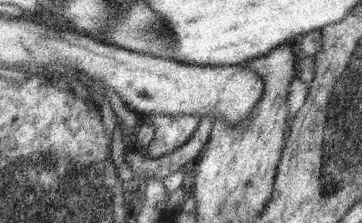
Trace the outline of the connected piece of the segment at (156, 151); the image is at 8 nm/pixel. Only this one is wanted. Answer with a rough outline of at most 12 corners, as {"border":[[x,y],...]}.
{"border":[[148,115],[154,137],[148,157],[184,145],[198,115]]}

